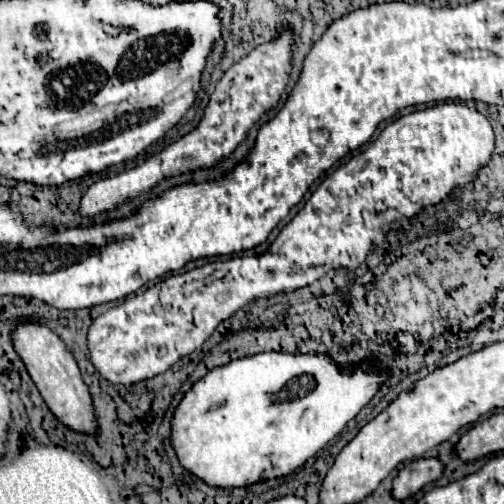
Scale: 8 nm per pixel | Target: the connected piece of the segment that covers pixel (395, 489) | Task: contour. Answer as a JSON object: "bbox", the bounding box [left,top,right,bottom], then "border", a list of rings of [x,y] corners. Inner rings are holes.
{"bbox":[392,458,444,500],"border":[[[420,458],[400,468],[392,482],[392,496],[396,500],[406,500],[414,496],[422,486],[438,480],[444,472],[444,464],[438,458]]]}

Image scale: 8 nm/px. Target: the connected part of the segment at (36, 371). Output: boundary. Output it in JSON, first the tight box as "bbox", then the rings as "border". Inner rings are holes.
{"bbox":[14,322,98,432],"border":[[[30,322],[30,324],[20,324],[14,332],[14,348],[22,362],[28,368],[28,374],[36,382],[38,390],[42,392],[42,398],[46,400],[48,408],[66,424],[68,428],[74,428],[76,432],[96,432],[98,422],[92,406],[92,398],[88,392],[88,386],[84,384],[80,376],[80,368],[74,360],[74,356],[68,352],[64,342],[46,326]]]}

